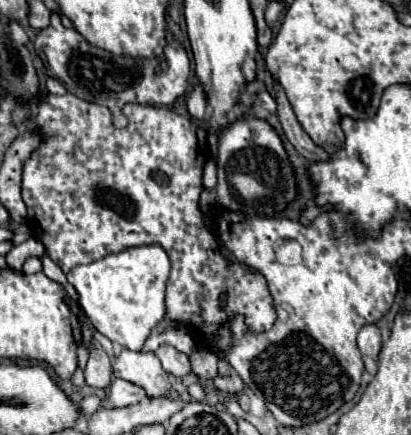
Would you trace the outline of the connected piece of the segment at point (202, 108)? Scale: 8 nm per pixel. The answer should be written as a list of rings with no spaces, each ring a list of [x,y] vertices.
[[[197,85],[193,89],[193,95],[189,97],[187,101],[187,109],[189,113],[195,117],[195,119],[203,119],[205,117],[205,111],[207,111],[207,93],[203,91],[201,85]]]

